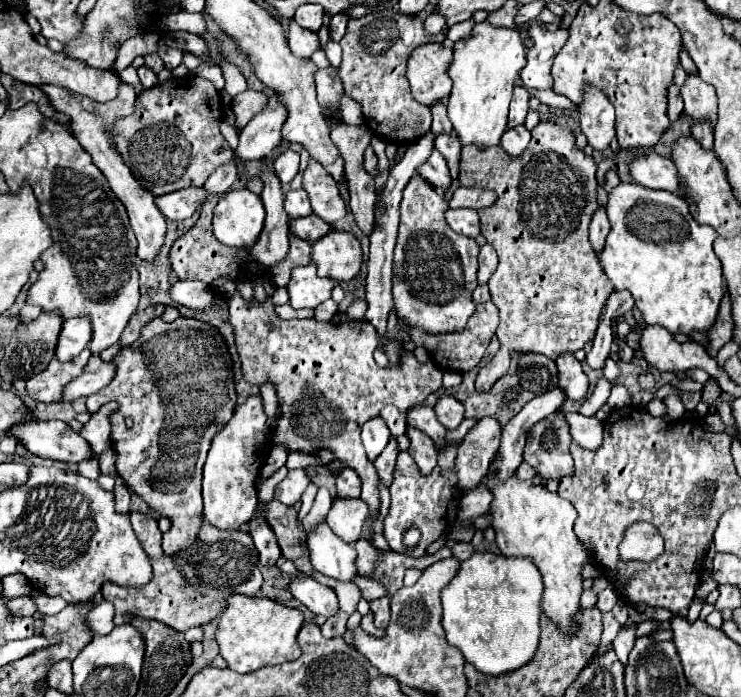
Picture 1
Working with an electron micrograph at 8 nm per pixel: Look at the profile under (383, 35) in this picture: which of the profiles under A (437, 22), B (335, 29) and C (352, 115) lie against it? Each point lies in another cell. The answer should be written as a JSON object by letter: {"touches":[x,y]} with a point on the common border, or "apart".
{"A":{"touches":[427,32]},"B":{"touches":[345,31]},"C":{"touches":[358,104]}}

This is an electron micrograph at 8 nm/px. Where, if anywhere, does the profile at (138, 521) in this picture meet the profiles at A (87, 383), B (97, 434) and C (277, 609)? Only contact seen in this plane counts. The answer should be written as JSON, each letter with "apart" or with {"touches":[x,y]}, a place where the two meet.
{"A":"apart","B":"apart","C":{"touches":[240,594]}}

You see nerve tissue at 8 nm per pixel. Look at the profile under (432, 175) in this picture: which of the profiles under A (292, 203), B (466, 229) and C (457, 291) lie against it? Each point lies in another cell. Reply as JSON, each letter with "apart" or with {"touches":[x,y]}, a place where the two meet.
{"A":"apart","B":"apart","C":{"touches":[429,183]}}

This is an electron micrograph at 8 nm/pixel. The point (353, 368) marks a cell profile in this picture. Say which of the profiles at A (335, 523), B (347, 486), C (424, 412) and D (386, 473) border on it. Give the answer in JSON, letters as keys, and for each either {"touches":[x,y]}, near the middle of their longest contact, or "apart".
{"A":{"touches":[367,505]},"B":{"touches":[357,475]},"C":{"touches":[413,406]},"D":{"touches":[376,470]}}

